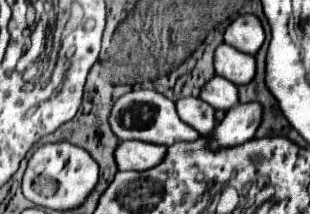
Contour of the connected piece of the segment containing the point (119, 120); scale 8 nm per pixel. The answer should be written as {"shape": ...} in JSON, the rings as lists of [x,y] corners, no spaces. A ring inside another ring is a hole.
{"shape":[[[133,90],[129,94],[123,94],[111,106],[109,126],[119,140],[141,140],[141,142],[163,144],[163,146],[171,146],[175,142],[191,142],[199,138],[199,132],[195,132],[177,116],[175,102],[171,102],[169,98],[165,98],[155,90]]]}

